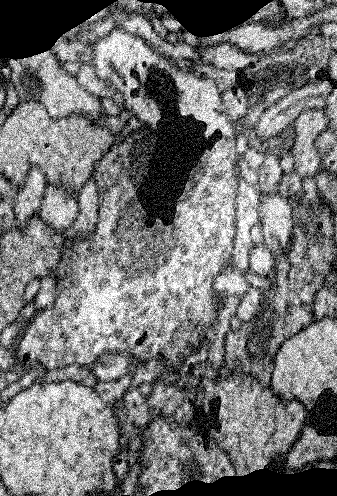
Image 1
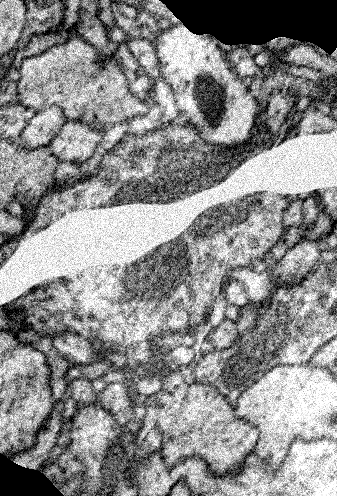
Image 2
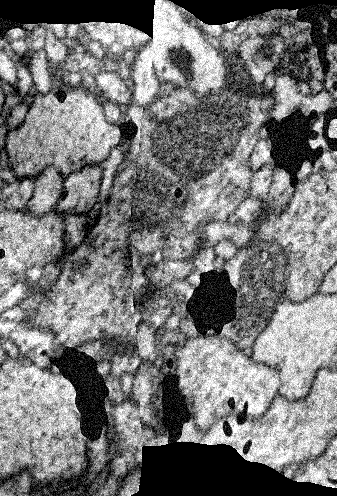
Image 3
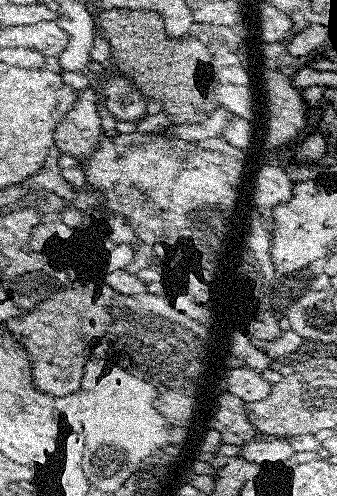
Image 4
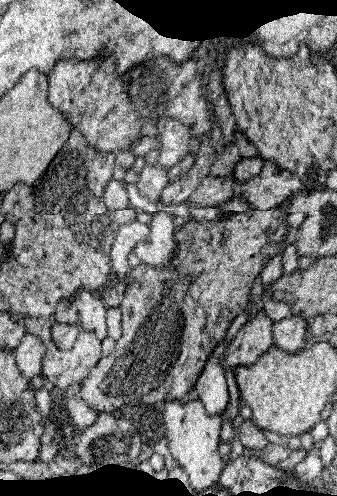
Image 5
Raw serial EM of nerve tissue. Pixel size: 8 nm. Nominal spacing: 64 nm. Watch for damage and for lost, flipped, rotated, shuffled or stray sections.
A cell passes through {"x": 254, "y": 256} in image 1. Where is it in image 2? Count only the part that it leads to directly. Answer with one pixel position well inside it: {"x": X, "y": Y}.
{"x": 261, "y": 286}

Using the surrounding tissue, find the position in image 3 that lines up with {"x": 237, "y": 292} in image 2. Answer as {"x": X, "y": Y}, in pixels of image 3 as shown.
{"x": 227, "y": 248}

